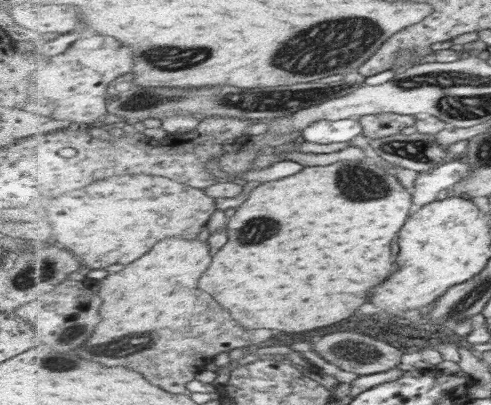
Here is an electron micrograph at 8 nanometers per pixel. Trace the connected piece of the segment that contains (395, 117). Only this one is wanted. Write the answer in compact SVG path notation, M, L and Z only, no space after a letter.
M382 113L376 116L359 117L361 125L364 127L364 135L371 139L389 137L389 135L399 134L401 129L414 126L417 119L413 115L403 115L394 113Z

